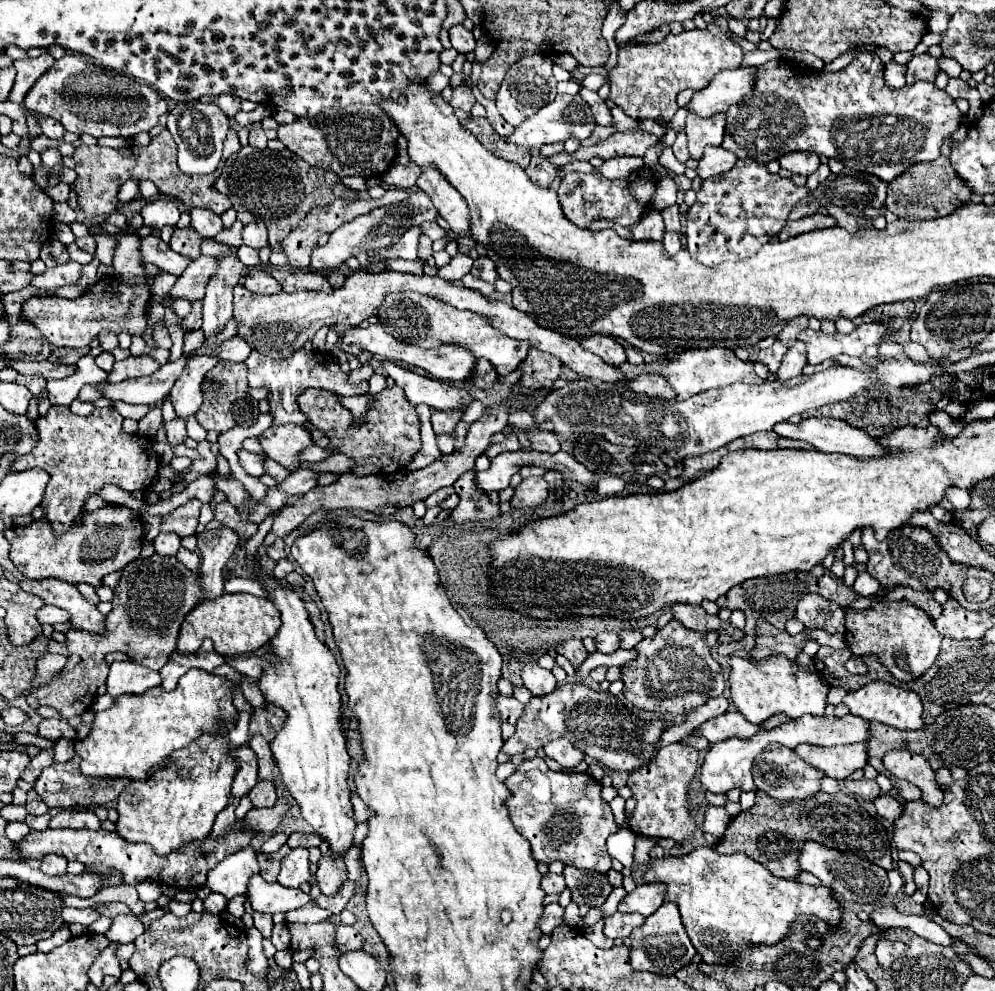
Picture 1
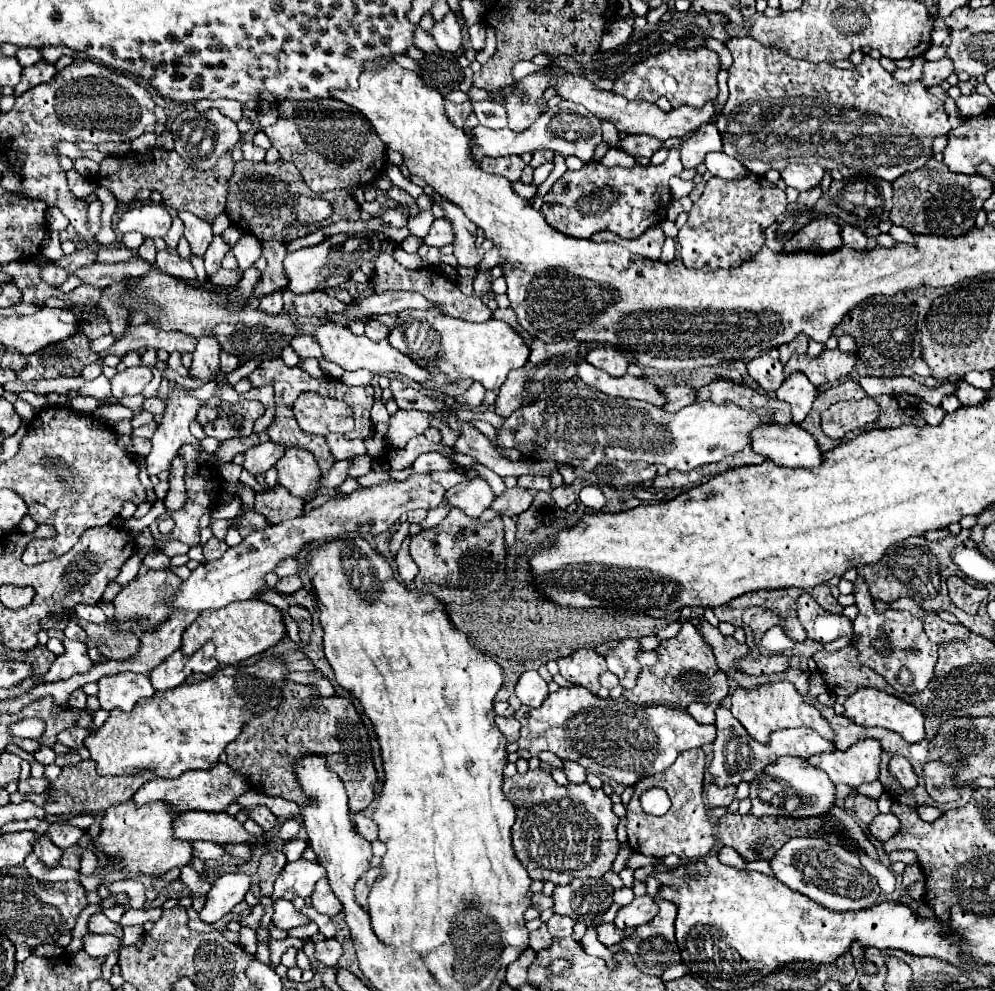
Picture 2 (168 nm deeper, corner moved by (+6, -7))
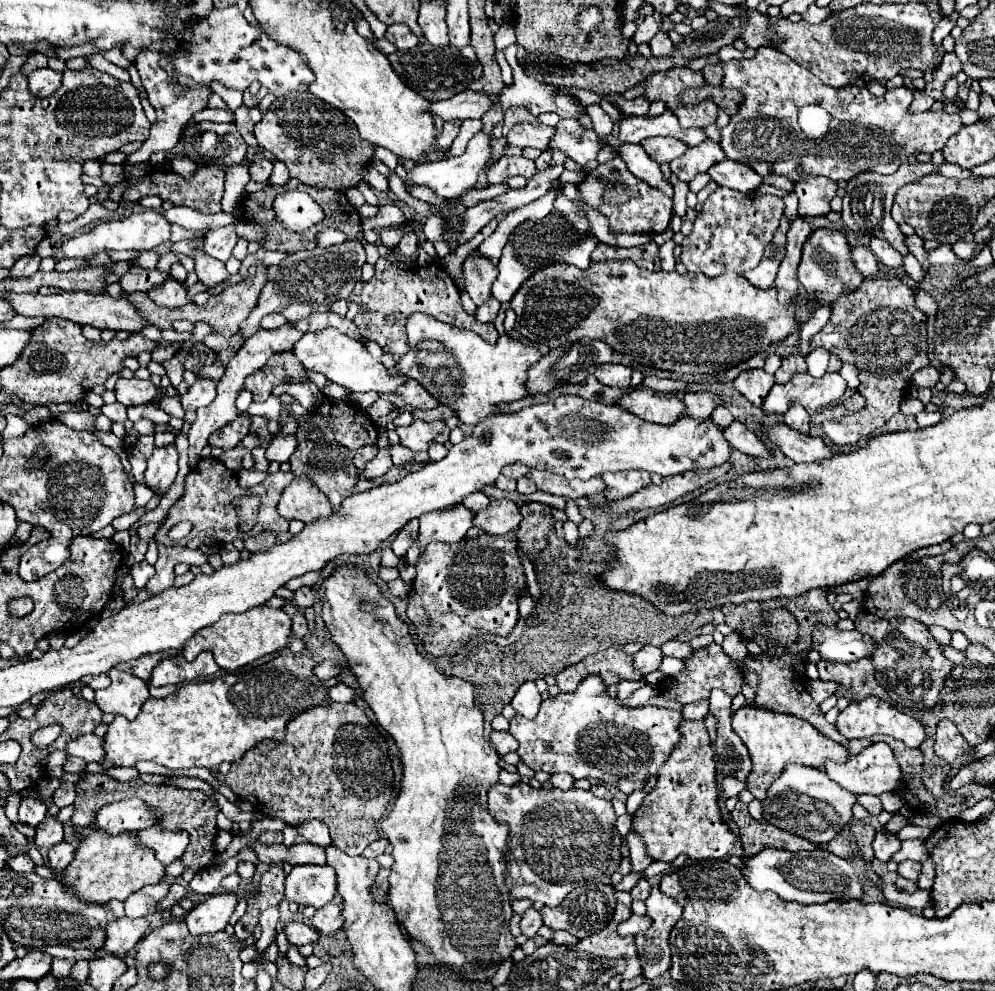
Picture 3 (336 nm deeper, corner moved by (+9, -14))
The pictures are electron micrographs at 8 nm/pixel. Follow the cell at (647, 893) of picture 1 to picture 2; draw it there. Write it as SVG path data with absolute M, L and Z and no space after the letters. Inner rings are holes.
M644 894L644 896L636 896L628 906L620 908L614 918L614 924L618 928L628 928L628 926L636 928L650 922L656 914L658 914L658 904L650 894Z

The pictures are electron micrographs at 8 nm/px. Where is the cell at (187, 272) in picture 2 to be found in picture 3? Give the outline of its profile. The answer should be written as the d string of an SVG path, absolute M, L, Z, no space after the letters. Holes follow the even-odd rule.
M167 279L167 283L163 283L163 287L155 287L151 291L147 291L149 299L159 305L159 307L183 307L187 303L187 287L177 283L175 279Z

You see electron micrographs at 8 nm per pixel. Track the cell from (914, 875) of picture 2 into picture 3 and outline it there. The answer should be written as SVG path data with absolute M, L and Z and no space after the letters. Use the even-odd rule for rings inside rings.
M903 861L899 865L899 875L905 877L905 879L911 879L911 881L917 881L921 873L921 863L915 863L915 861Z

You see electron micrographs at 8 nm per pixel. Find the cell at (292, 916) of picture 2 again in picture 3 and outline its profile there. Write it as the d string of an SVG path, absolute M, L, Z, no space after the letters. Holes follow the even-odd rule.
M289 923L285 927L285 933L289 937L289 943L293 943L297 947L307 945L307 943L315 943L319 939L319 933L311 925L305 925L305 923Z

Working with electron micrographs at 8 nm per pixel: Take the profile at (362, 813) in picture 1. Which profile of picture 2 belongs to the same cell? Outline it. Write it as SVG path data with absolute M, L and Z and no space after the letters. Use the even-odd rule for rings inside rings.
M354 814L352 818L354 818L352 822L356 824L358 832L360 832L368 842L374 842L374 840L378 838L378 826L376 826L366 814Z

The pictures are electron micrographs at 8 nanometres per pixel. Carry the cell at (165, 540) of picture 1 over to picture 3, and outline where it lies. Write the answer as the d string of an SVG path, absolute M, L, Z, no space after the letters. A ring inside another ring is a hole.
M147 561L135 563L135 565L131 567L131 577L133 577L137 589L143 589L143 587L147 585L147 581L149 581L153 575L155 575L155 567L149 565Z

